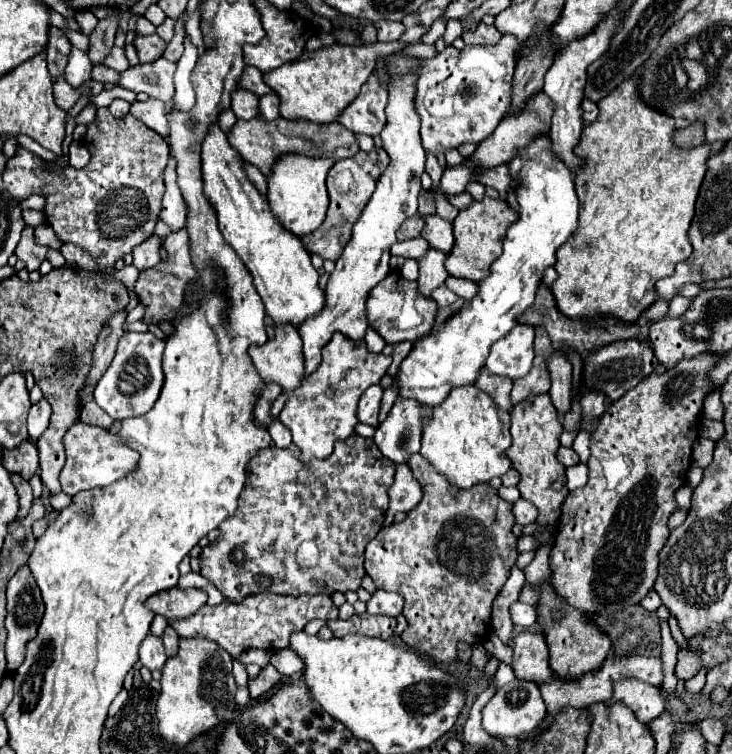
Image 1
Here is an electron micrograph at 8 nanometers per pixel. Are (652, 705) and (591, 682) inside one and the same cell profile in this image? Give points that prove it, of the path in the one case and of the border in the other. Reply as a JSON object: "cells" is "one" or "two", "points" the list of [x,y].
{"cells":"two","points":[[607,702],[614,694],[614,685],[620,681],[638,679],[638,681],[643,681],[660,688]]}

